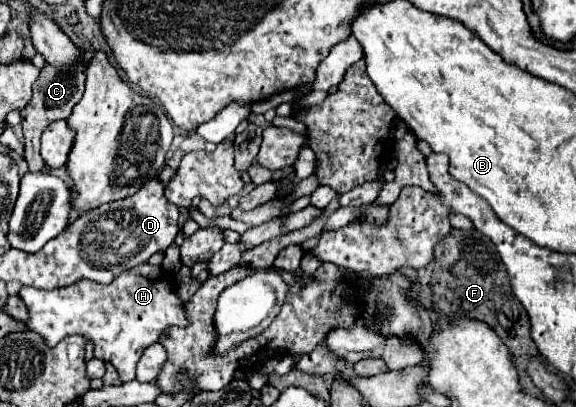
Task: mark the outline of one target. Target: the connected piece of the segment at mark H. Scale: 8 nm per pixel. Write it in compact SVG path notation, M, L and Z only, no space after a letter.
M139 265L121 273L113 283L101 285L81 279L59 289L21 289L21 297L29 309L27 329L45 337L47 345L57 345L67 335L83 335L95 343L95 357L113 363L121 381L135 379L135 365L145 347L153 345L161 331L169 325L187 325L183 303L179 301L171 281L173 275L163 267Z

